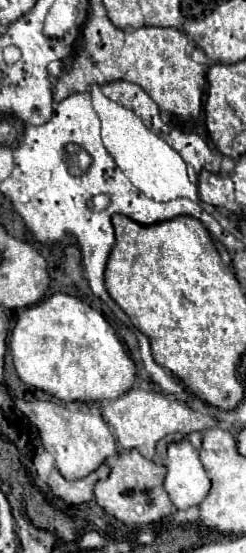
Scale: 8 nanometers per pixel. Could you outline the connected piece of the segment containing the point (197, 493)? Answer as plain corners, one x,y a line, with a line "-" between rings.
187,438
169,444
165,468
167,476
163,486
179,510
197,506
207,496
211,480
199,460
199,450
195,450

